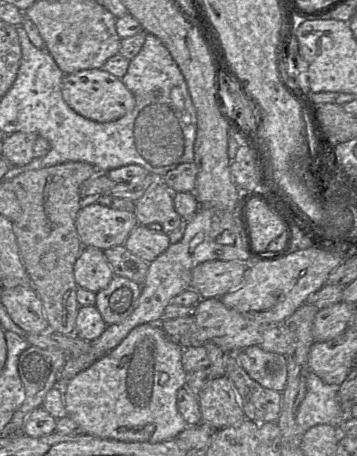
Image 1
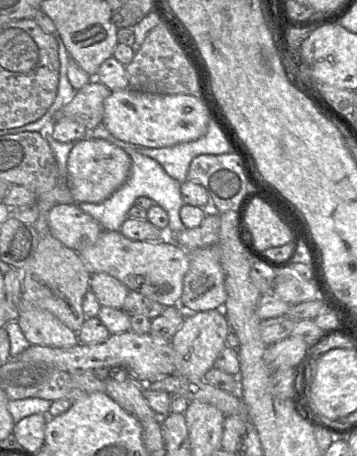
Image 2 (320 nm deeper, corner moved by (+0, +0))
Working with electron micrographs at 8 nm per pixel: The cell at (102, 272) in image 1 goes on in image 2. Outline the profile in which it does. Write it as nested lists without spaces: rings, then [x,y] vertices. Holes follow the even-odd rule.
[[[92,273],[89,288],[101,306],[110,308],[123,308],[129,291],[123,283],[106,273]]]

